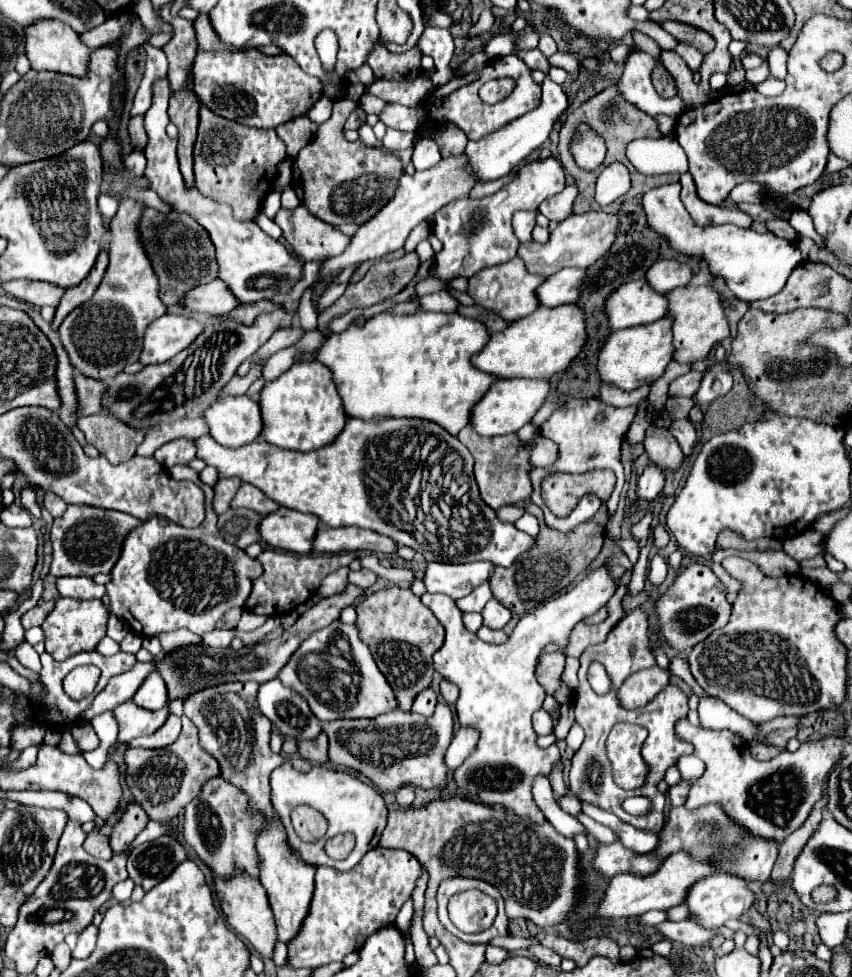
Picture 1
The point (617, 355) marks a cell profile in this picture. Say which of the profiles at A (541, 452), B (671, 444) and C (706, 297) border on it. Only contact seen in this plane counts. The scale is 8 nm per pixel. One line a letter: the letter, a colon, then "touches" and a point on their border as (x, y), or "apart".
A: apart
B: apart
C: touches (672, 335)

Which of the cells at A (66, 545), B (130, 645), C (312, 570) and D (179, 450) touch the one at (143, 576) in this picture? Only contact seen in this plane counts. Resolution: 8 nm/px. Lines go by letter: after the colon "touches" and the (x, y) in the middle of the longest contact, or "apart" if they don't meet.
A: touches (122, 547)
B: touches (136, 633)
C: touches (254, 580)
D: touches (178, 464)

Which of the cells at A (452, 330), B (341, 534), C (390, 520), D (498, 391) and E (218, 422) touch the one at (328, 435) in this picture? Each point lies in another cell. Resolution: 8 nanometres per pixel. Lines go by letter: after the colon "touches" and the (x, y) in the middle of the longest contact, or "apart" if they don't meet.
A: touches (334, 383)
B: apart
C: touches (304, 451)
D: apart
E: touches (261, 418)

